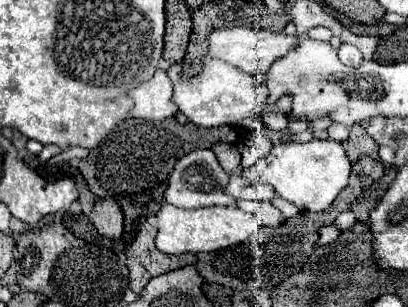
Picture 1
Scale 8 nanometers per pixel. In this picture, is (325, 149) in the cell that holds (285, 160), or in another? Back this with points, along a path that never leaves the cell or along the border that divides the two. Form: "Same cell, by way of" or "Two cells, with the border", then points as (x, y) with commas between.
Same cell, by way of (305, 152)

